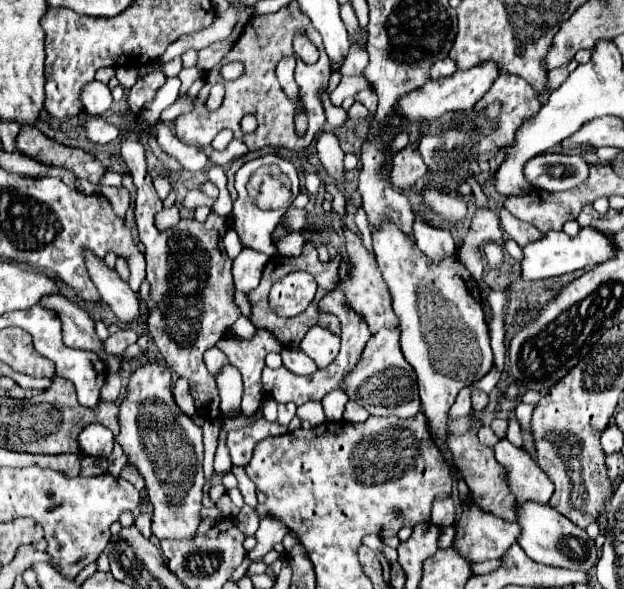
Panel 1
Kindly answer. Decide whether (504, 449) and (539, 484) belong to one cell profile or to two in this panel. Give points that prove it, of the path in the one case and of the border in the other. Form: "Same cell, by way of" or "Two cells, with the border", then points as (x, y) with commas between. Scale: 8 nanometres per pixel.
Same cell, by way of (518, 471)

